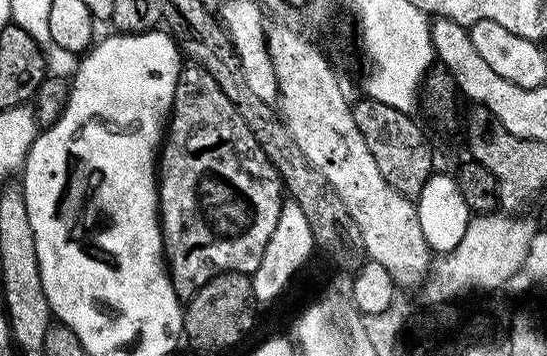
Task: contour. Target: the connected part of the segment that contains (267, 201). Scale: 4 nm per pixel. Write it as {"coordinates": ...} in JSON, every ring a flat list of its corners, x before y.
{"coordinates":[[186,65,178,75,174,103,170,106,170,118,160,148,156,174,164,258,170,272,170,283,174,287,174,292,178,294,179,300,188,301,209,279,225,271,239,271,245,275,253,276,254,271,260,269,264,249,268,249,268,237,272,237,272,229,276,229,276,221,280,221,284,202,282,179,278,176,278,171,272,165,272,161,268,161,268,157,264,157,264,149,260,149,260,144,256,142,252,129,248,129,248,125,244,125,244,117,240,117,240,113,236,113,236,105,232,105,232,101,228,101,228,97,220,89,220,85,216,85,216,81,208,73,208,69,197,65]]}

